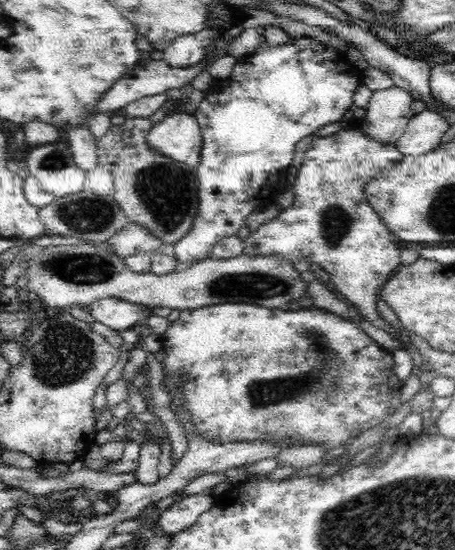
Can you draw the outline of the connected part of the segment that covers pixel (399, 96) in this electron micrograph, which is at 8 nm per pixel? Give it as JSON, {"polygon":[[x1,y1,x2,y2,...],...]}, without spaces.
{"polygon":[[398,86,373,91,366,107,357,114,358,129,363,129,365,135,379,143,395,145,406,132,409,121,414,118,415,114,411,110,414,100,412,94]]}

